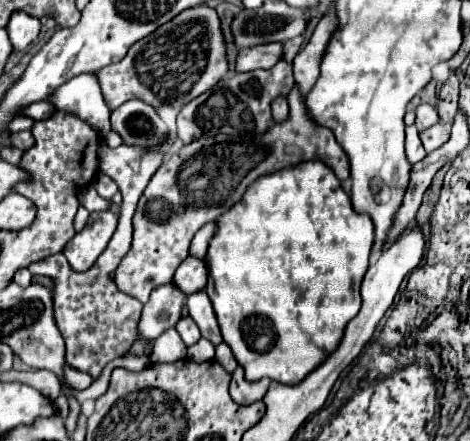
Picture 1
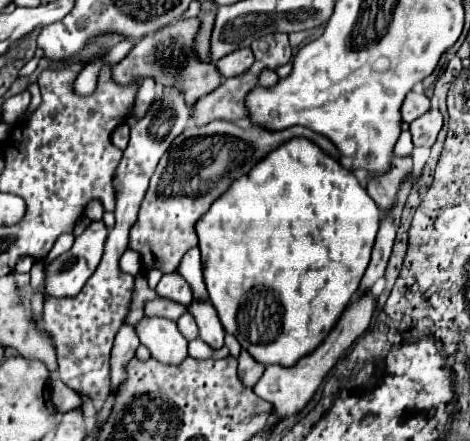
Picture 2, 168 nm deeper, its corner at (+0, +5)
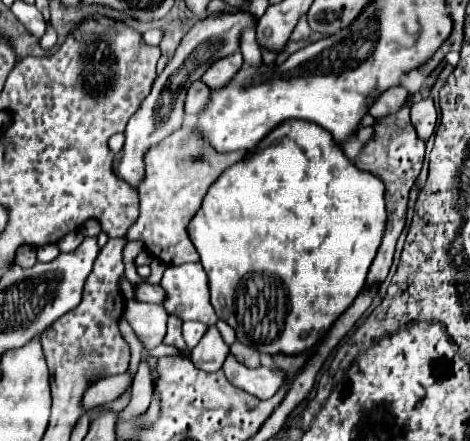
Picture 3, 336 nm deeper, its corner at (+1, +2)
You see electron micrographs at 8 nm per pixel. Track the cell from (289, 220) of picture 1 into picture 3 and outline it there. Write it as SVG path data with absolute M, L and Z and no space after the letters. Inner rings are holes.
M284 122L280 130L274 134L266 136L256 148L256 152L250 152L246 160L240 160L238 164L230 166L208 190L200 210L188 224L188 236L194 242L200 262L208 274L208 286L210 286L210 300L216 310L218 320L224 320L230 324L236 332L236 340L262 352L268 356L276 354L288 354L288 356L298 356L306 350L310 350L322 336L324 332L330 330L330 324L348 308L350 300L358 296L358 292L366 284L370 260L374 260L374 252L378 250L378 244L382 240L382 232L386 228L386 208L384 208L384 188L382 182L376 176L370 176L368 172L360 172L342 152L338 144L334 144L330 132L320 128L318 124L312 122Z

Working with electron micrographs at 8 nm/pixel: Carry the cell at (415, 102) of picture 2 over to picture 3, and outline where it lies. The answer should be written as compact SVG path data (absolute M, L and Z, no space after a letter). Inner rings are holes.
M402 86L398 88L390 88L388 92L384 92L372 106L370 106L370 114L374 118L384 118L390 114L396 114L398 110L402 110L404 106L410 104L410 92Z

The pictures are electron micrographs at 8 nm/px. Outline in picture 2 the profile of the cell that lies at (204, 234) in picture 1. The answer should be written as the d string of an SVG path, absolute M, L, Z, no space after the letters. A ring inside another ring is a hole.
M197 247L185 253L185 257L181 259L181 263L179 263L179 267L175 271L179 271L179 275L191 285L193 301L207 301L209 299L207 289L205 289L205 283L203 283L201 255L199 255L199 249Z

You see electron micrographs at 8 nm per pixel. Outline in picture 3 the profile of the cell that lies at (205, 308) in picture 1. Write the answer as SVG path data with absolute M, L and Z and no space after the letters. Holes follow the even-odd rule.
M208 326L206 334L202 336L200 344L196 344L190 352L190 360L196 364L196 368L204 372L216 372L222 368L226 356L228 356L228 346L224 344L220 332L216 326Z

